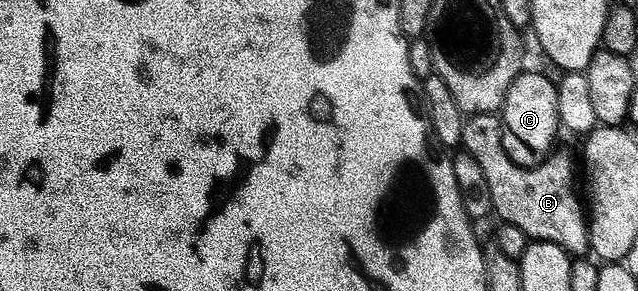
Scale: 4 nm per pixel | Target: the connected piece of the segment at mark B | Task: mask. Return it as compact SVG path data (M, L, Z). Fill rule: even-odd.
M498 115L467 116L463 126L462 151L472 155L481 166L485 179L489 182L492 194L494 215L500 216L507 224L512 224L519 232L524 232L531 242L549 242L553 246L561 246L572 257L583 258L592 251L590 240L589 216L585 211L585 200L575 193L575 164L567 156L552 154L538 164L536 168L522 168L509 158L503 145L503 122Z

